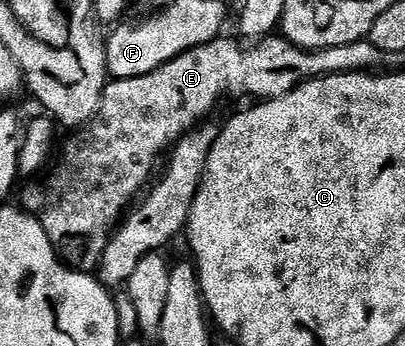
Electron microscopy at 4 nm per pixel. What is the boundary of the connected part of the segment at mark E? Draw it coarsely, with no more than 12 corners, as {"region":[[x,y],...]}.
{"region":[[219,36],[107,81],[21,209],[99,269],[175,142],[221,104],[374,72],[369,40]]}

